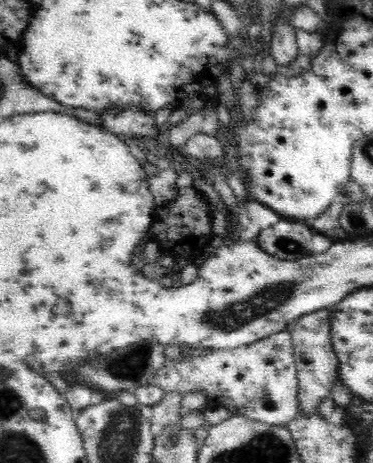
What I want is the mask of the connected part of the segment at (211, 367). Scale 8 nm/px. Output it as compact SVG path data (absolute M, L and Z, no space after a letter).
M288 330L279 331L279 333L273 333L273 335L269 335L269 337L265 337L265 339L259 339L259 341L255 341L255 343L251 343L251 345L241 345L241 347L237 347L237 349L204 349L204 347L199 347L199 349L191 349L186 350L185 353L182 353L183 359L180 362L168 362L161 367L160 371L156 376L156 385L161 386L165 391L172 391L173 393L178 393L179 395L189 395L189 393L193 393L193 391L202 391L206 395L206 403L207 406L221 406L227 407L227 409L231 409L231 411L235 411L237 416L243 416L246 419L252 419L252 421L261 421L263 423L268 423L269 425L281 425L286 427L289 422L293 421L295 417L297 417L298 405L299 405L299 383L298 383L298 374L296 371L296 361L294 360L294 347L292 342L292 335Z

